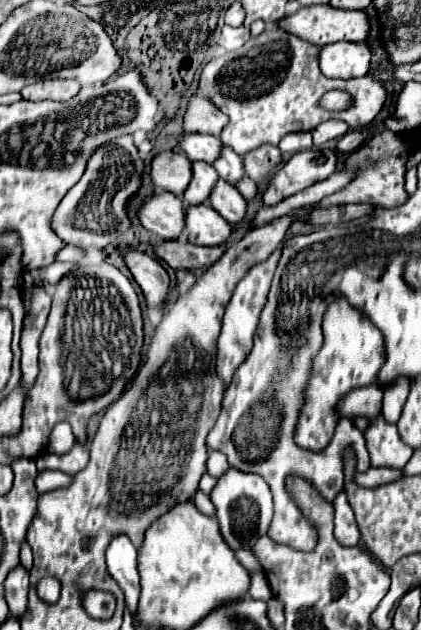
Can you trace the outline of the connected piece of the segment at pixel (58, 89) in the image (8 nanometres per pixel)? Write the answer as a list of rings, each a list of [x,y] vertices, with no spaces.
[[[41,80],[37,84],[31,84],[31,86],[25,86],[21,90],[21,96],[25,100],[71,100],[77,92],[79,92],[79,84],[77,80]]]

